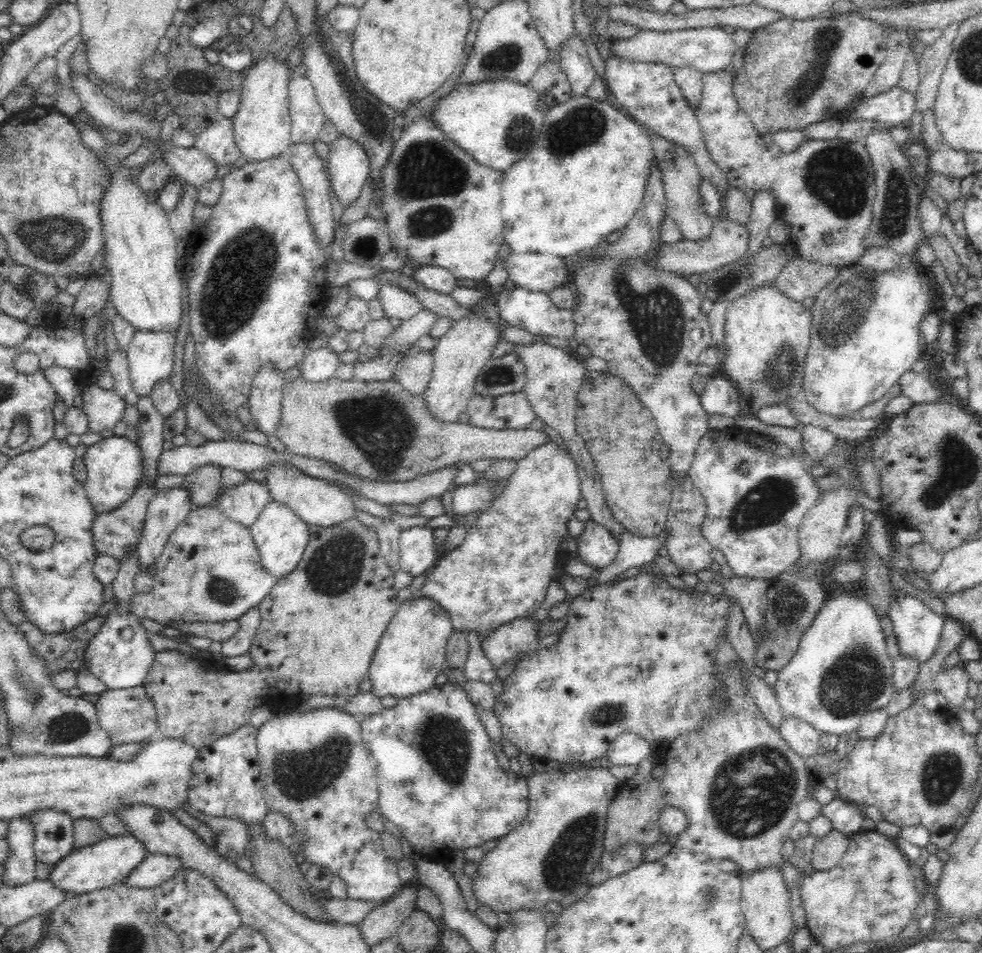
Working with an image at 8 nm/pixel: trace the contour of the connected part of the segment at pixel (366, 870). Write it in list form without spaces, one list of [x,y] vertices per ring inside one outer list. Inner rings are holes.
[[[322,707],[311,709],[308,712],[299,712],[296,708],[286,710],[286,712],[278,712],[264,722],[257,732],[257,753],[258,753],[258,766],[260,769],[261,779],[263,782],[263,794],[269,812],[280,812],[291,819],[293,825],[292,837],[297,836],[302,838],[305,842],[300,847],[299,851],[304,852],[305,862],[312,863],[312,865],[319,865],[324,868],[330,869],[333,876],[340,876],[347,887],[347,896],[353,899],[369,900],[381,904],[386,899],[389,899],[393,894],[396,894],[405,884],[400,881],[398,875],[398,868],[396,867],[396,860],[387,856],[384,850],[382,838],[380,833],[372,831],[366,823],[364,818],[368,814],[378,810],[378,781],[376,780],[375,764],[371,758],[370,752],[366,748],[364,741],[361,737],[360,717],[351,715],[337,709],[336,707]]]

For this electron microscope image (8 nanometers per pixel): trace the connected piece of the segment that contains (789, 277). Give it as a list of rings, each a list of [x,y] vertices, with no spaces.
[[[797,256],[782,268],[773,285],[784,295],[802,303],[805,298],[815,297],[838,272],[838,267]]]

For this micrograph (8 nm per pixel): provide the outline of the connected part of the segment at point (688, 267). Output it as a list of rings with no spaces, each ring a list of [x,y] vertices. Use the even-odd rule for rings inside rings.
[[[724,219],[715,221],[712,232],[703,239],[678,240],[676,244],[661,242],[660,250],[652,257],[658,261],[658,265],[662,269],[687,278],[691,274],[708,273],[738,260],[741,256],[746,255],[748,244],[750,244],[750,233],[748,233],[747,225],[734,222],[732,219]]]

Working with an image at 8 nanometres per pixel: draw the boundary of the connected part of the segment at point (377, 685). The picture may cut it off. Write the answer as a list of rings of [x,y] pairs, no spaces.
[[[421,597],[416,598],[416,600],[410,598],[404,601],[390,619],[372,655],[367,676],[372,685],[371,694],[382,699],[386,696],[401,699],[426,692],[429,688],[432,688],[435,685],[434,678],[447,667],[445,659],[446,645],[452,631],[454,630],[449,614],[438,603],[434,603],[434,600]]]

